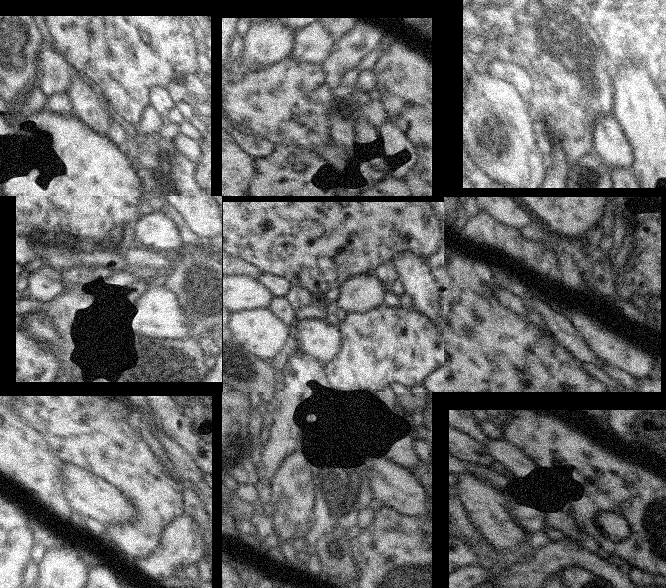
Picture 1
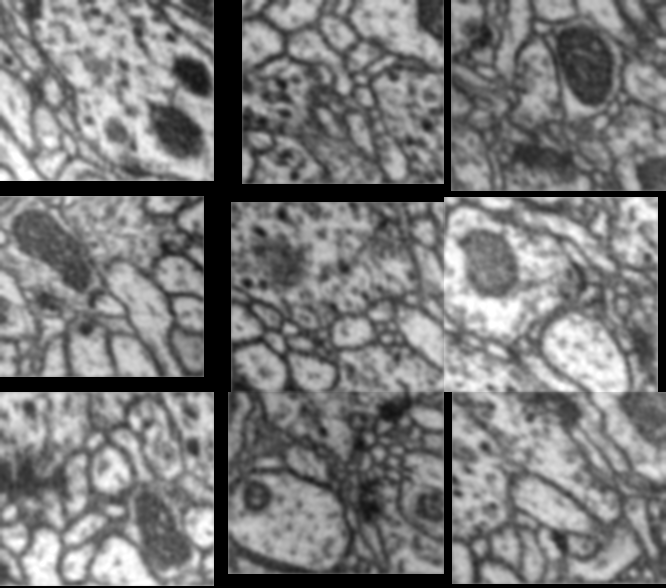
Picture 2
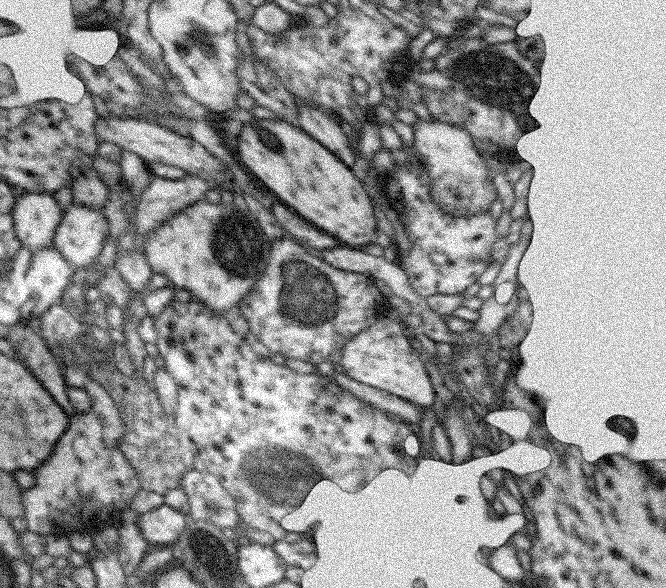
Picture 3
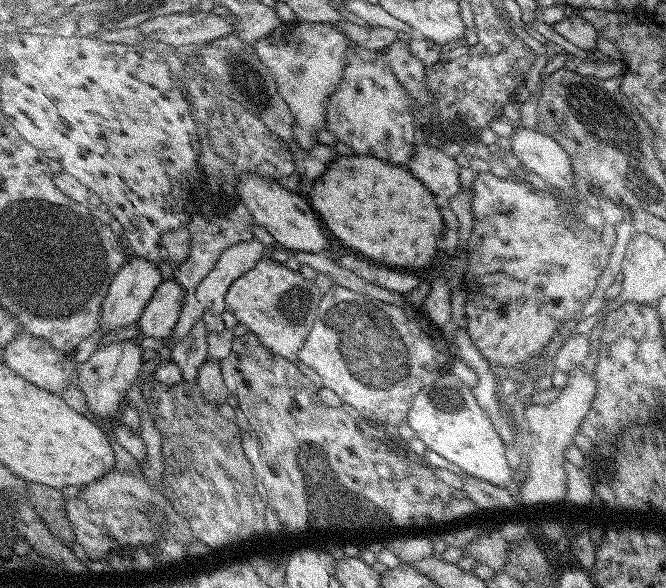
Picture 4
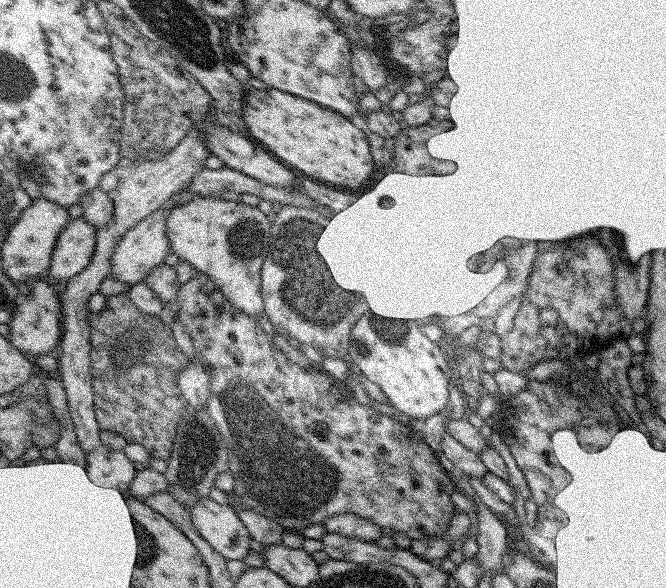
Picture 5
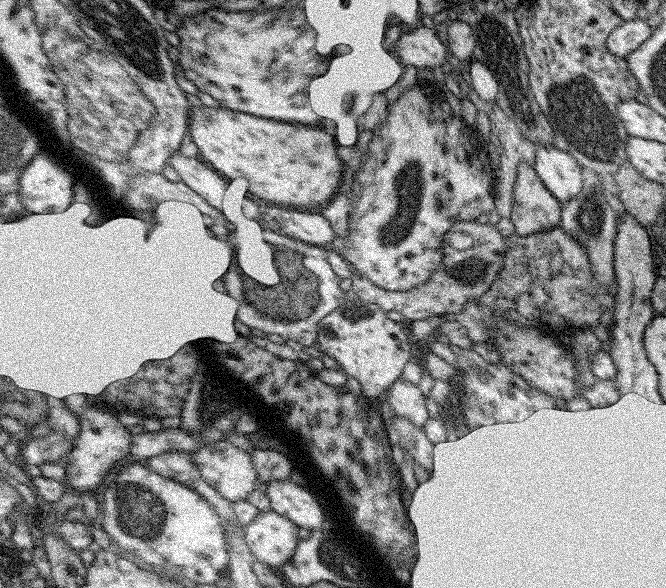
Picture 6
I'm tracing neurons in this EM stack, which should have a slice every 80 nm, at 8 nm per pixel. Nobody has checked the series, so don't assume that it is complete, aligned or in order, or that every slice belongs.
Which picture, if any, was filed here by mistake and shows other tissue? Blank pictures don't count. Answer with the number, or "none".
none

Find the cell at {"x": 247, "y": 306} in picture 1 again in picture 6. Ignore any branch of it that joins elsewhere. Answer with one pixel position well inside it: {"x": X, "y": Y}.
{"x": 233, "y": 473}

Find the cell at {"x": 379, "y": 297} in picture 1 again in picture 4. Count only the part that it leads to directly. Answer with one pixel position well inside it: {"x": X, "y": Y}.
{"x": 409, "y": 546}

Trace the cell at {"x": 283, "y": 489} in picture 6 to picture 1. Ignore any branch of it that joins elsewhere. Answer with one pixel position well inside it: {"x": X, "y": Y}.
{"x": 318, "y": 337}

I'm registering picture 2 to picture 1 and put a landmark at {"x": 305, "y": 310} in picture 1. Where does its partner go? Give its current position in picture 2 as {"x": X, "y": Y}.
{"x": 302, "y": 347}

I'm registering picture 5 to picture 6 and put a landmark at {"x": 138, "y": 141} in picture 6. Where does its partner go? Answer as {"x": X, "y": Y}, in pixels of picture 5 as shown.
{"x": 185, "y": 135}

